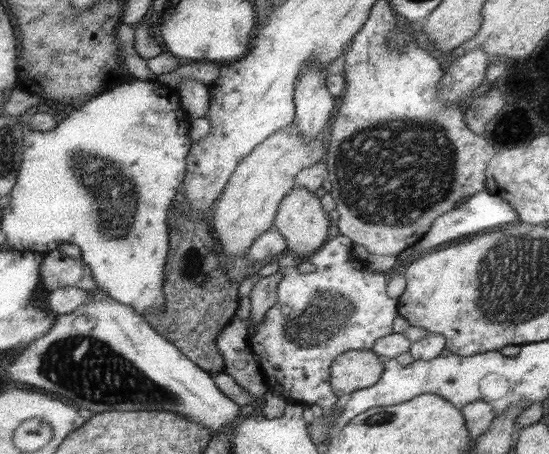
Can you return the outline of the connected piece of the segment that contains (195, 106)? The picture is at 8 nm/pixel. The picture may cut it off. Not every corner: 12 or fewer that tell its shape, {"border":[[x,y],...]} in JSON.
{"border":[[182,79],[176,88],[182,110],[193,118],[210,111],[208,86]]}

